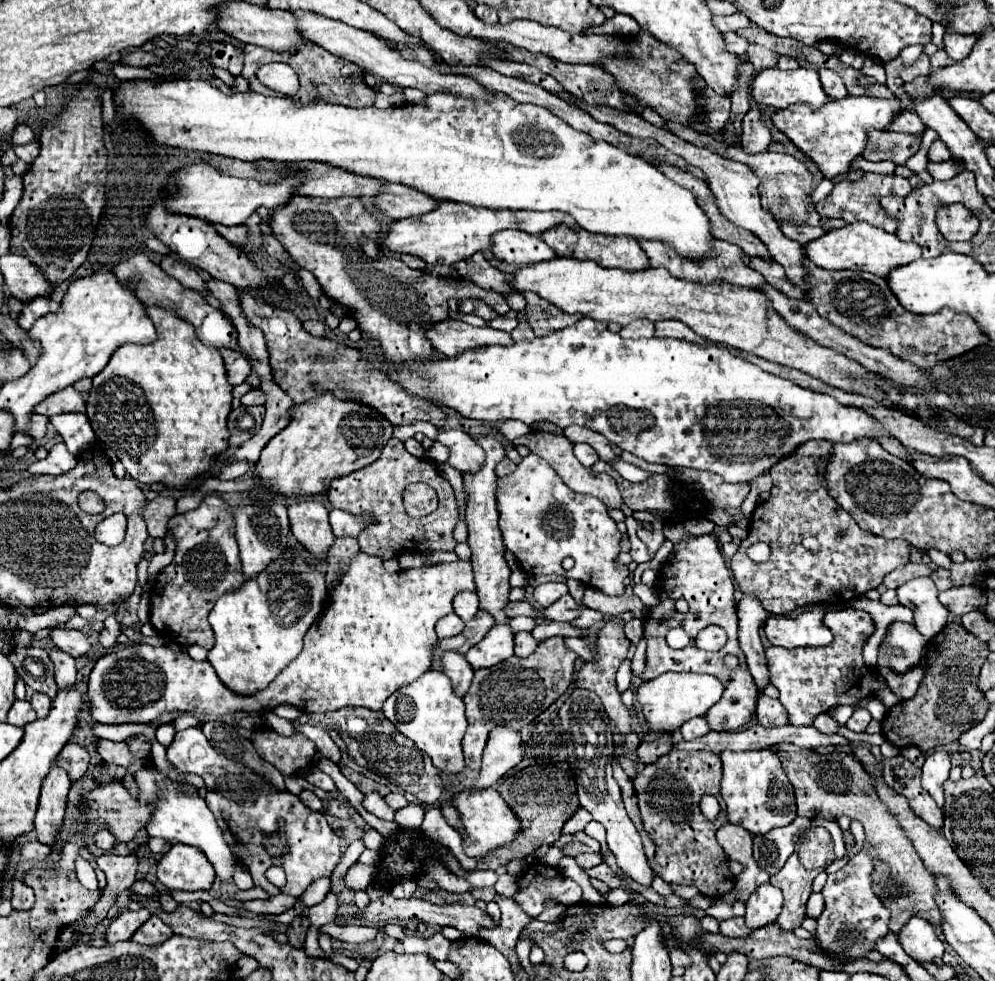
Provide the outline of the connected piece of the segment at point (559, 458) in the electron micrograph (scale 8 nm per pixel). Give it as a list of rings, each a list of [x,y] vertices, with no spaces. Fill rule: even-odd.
[[[530,431],[528,435],[524,437],[518,437],[512,441],[514,445],[526,445],[532,453],[536,453],[538,457],[542,457],[548,465],[552,465],[552,469],[560,475],[560,479],[576,493],[582,493],[582,495],[592,495],[596,499],[600,499],[606,507],[612,507],[612,509],[620,509],[624,505],[624,499],[618,491],[618,485],[616,481],[606,475],[606,473],[598,473],[594,475],[588,467],[584,467],[572,453],[572,443],[564,437],[564,435],[554,435],[554,433],[544,433],[544,431]]]

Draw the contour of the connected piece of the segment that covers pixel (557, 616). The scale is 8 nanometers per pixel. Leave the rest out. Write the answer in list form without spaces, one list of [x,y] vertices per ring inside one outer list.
[[[564,595],[558,601],[554,601],[552,605],[544,607],[540,611],[540,617],[546,623],[550,623],[550,621],[572,621],[578,617],[578,605],[574,603],[574,599],[570,595]]]

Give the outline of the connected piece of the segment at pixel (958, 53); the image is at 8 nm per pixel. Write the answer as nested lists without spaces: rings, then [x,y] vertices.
[[[946,31],[944,35],[944,49],[954,61],[964,59],[968,51],[972,51],[974,43],[976,43],[976,35],[960,35],[954,31]]]

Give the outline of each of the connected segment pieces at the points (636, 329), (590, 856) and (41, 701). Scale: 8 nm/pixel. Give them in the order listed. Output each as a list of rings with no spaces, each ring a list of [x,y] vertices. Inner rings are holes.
[[[636,319],[620,329],[620,337],[624,339],[642,339],[654,335],[654,323],[648,319]]]
[[[580,853],[580,855],[576,855],[576,863],[582,869],[590,869],[590,867],[602,863],[602,855],[600,853]]]
[[[34,693],[32,699],[30,699],[30,703],[32,703],[32,707],[34,707],[34,711],[36,711],[38,717],[46,717],[48,711],[50,711],[52,699],[48,695],[44,695],[44,693]]]

